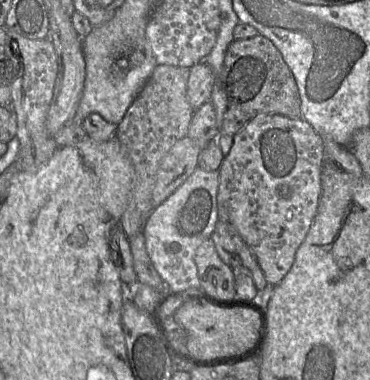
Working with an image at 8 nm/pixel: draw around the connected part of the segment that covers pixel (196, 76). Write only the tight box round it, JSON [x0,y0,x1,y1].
[186,62,216,111]

